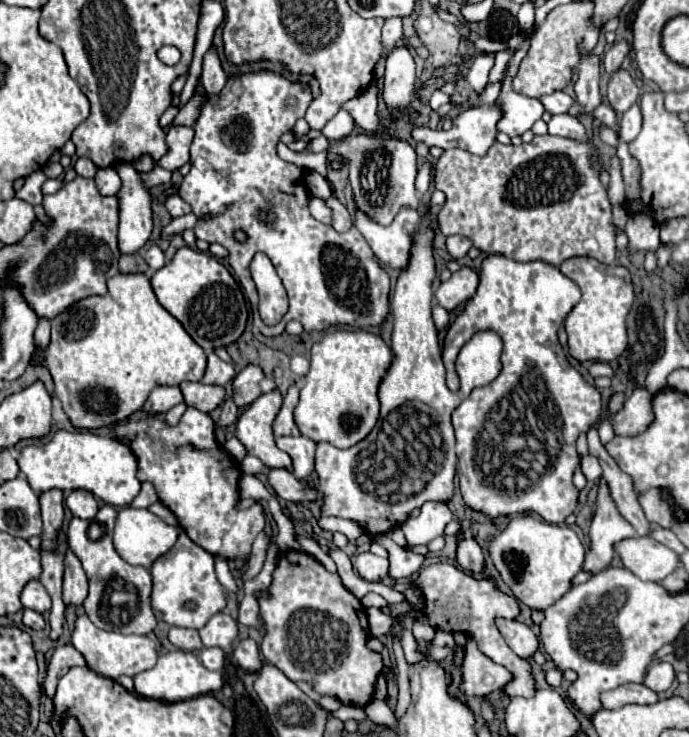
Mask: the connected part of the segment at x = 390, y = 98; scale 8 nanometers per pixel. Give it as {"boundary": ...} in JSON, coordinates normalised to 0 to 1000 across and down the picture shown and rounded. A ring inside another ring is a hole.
{"boundary":[[[582,61],[562,77],[553,134],[562,145],[582,151],[597,142],[602,129],[602,80],[594,61]]]}

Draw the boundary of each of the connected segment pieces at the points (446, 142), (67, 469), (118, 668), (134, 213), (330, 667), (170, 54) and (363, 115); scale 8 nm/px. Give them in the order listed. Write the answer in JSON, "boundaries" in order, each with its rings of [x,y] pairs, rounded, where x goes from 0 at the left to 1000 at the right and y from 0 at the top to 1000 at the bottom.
{"boundaries":[[[[718,142],[681,148],[657,161],[655,178],[631,178],[623,172],[602,172],[599,189],[634,197],[640,202],[675,202],[687,210],[707,210],[710,199],[721,191],[721,164],[727,161],[727,148]]],[[[83,585],[65,604],[33,607],[25,628],[51,669],[65,669],[74,664],[123,664],[158,685],[179,688],[187,685],[205,664],[196,645],[196,617],[167,596],[144,593],[129,585]]],[[[115,834],[112,837],[103,872],[123,891],[126,902],[132,902],[141,913],[147,913],[155,921],[170,921],[176,916],[196,919],[199,913],[219,908],[225,902],[225,897],[228,897],[228,881],[225,881],[225,870],[219,864],[210,864],[210,862],[179,862],[179,859],[167,859],[167,856],[141,853],[129,843],[126,834]]],[[[190,221],[173,227],[173,240],[179,248],[170,259],[173,338],[176,343],[199,343],[213,330],[222,311],[219,262]]],[[[408,748],[396,775],[396,788],[385,807],[373,810],[379,824],[379,843],[385,848],[385,862],[379,870],[379,886],[388,900],[399,902],[422,924],[446,924],[454,938],[466,943],[483,943],[495,954],[527,959],[538,951],[544,919],[553,910],[553,891],[544,891],[530,872],[536,864],[533,832],[524,815],[501,799],[489,777],[478,777],[469,764],[454,753],[437,748]]],[[[242,61],[242,64],[234,64],[234,66],[231,66],[231,80],[234,80],[237,85],[242,85],[242,88],[254,88],[254,85],[263,80],[263,72],[260,72],[257,64]]],[[[544,110],[527,129],[504,137],[498,148],[509,153],[509,159],[521,172],[527,172],[527,178],[544,180],[553,172],[553,161],[547,159],[547,142],[550,142],[550,118]]]]}

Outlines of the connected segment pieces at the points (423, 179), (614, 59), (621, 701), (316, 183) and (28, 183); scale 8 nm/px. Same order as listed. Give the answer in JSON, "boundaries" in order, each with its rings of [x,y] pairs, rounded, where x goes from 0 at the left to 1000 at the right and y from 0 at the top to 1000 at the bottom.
{"boundaries":[[[[614,218],[611,227],[608,227],[608,235],[605,235],[605,246],[602,246],[602,254],[605,259],[614,265],[623,251],[626,251],[626,229],[628,229],[628,221],[626,218]]],[[[904,53],[904,56],[896,56],[884,69],[878,69],[878,77],[875,77],[875,91],[881,94],[881,99],[893,99],[898,91],[901,91],[901,83],[904,77],[913,72],[916,61]]],[[[910,927],[910,929],[901,929],[896,935],[887,935],[887,938],[875,940],[875,946],[872,946],[872,954],[878,962],[898,962],[898,959],[913,957],[913,954],[948,957],[954,951],[956,951],[956,946],[951,938],[939,935],[936,929],[922,929],[922,927]]],[[[446,232],[443,246],[446,246],[446,254],[451,256],[451,262],[454,262],[457,267],[463,267],[463,270],[475,270],[475,267],[480,265],[480,256],[478,256],[475,243],[469,243],[460,232]]],[[[51,232],[36,243],[36,251],[25,259],[25,267],[45,275],[45,278],[57,278],[62,265],[60,265],[60,251],[68,246],[68,237],[62,232]]]]}

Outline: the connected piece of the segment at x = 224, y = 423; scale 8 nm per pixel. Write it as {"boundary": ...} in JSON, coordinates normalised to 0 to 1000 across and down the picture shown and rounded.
{"boundary":[[[332,539],[332,541],[324,547],[324,552],[321,552],[318,579],[332,579],[332,577],[338,577],[338,574],[344,571],[344,566],[347,566],[347,555],[344,555],[344,550],[338,547],[338,541]]]}

